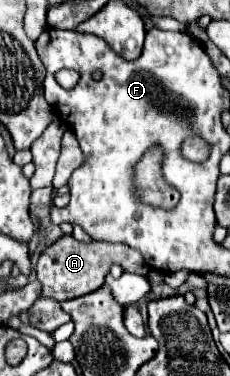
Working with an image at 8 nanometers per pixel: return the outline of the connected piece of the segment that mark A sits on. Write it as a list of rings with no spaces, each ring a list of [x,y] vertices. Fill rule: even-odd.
[[[63,235],[55,243],[43,249],[35,265],[35,275],[37,275],[37,281],[41,283],[41,297],[67,301],[67,299],[93,293],[105,283],[105,277],[111,265],[115,263],[121,265],[123,271],[129,271],[129,273],[137,273],[137,275],[149,273],[149,267],[143,261],[143,255],[125,243],[105,243],[105,241],[95,241],[95,239],[85,243],[85,241],[77,241],[71,235]]]

